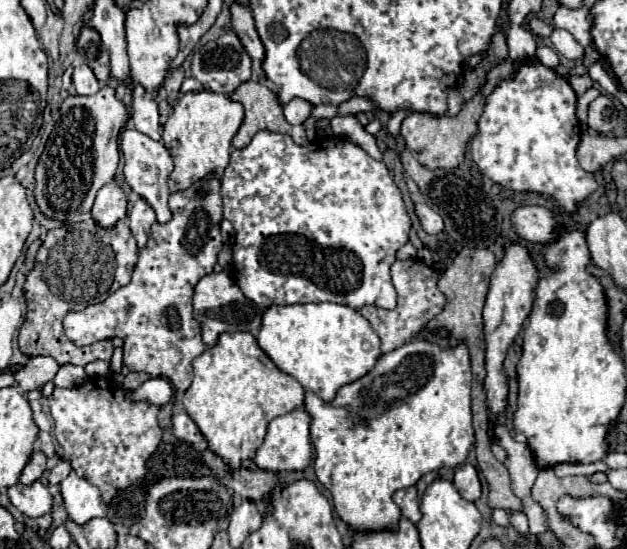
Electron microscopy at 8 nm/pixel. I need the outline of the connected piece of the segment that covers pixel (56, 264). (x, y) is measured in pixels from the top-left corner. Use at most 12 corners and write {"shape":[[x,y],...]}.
{"shape":[[127,219],[49,231],[23,283],[17,337],[59,365],[109,361],[110,339],[77,347],[63,317],[131,281]]}

